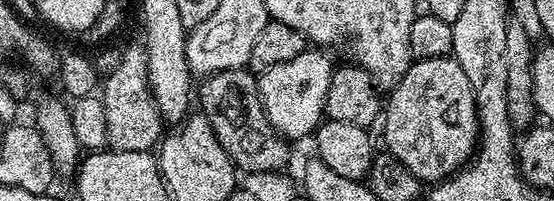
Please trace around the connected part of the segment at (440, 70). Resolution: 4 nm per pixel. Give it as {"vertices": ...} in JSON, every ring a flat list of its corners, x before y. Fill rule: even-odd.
{"vertices":[[422,58,413,61,412,67,402,76,397,86,391,87,386,105,382,110,384,142,387,153,393,154,413,176,424,184,443,182,457,170,463,170,476,153,480,123,476,113,476,92,472,89,466,72,456,63,455,58]]}

